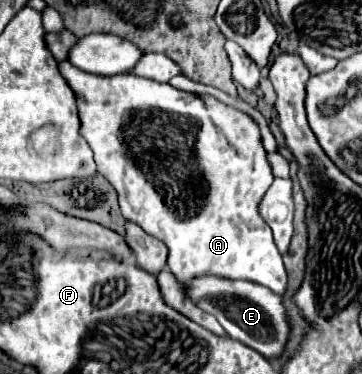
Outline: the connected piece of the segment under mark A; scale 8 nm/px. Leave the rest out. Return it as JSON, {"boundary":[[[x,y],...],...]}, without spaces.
{"boundary":[[[59,62],[61,68],[61,76],[65,76],[67,84],[73,88],[75,92],[75,100],[77,100],[77,108],[79,108],[79,120],[81,120],[81,136],[87,140],[87,144],[91,146],[93,154],[95,154],[95,162],[97,162],[97,170],[115,186],[115,190],[119,192],[119,206],[123,216],[129,222],[139,224],[147,234],[155,236],[157,240],[165,242],[165,246],[169,248],[169,260],[167,266],[173,272],[173,276],[177,276],[179,280],[191,280],[195,276],[201,274],[213,274],[219,278],[229,278],[229,280],[249,280],[249,282],[257,282],[261,286],[267,286],[269,290],[283,294],[285,290],[285,282],[287,282],[287,274],[281,262],[281,254],[273,242],[271,236],[271,228],[267,226],[267,222],[261,218],[259,214],[259,204],[267,192],[267,188],[273,182],[273,174],[271,168],[265,160],[265,150],[261,146],[261,136],[259,136],[259,126],[243,112],[235,112],[235,110],[227,110],[229,112],[229,142],[227,136],[223,132],[221,126],[217,126],[213,122],[213,116],[207,110],[207,104],[201,96],[189,94],[189,92],[181,92],[177,88],[173,88],[171,84],[161,84],[161,82],[153,82],[147,78],[139,78],[133,74],[117,74],[117,76],[93,76],[89,72],[81,72],[79,68],[71,66],[69,62]]]}

